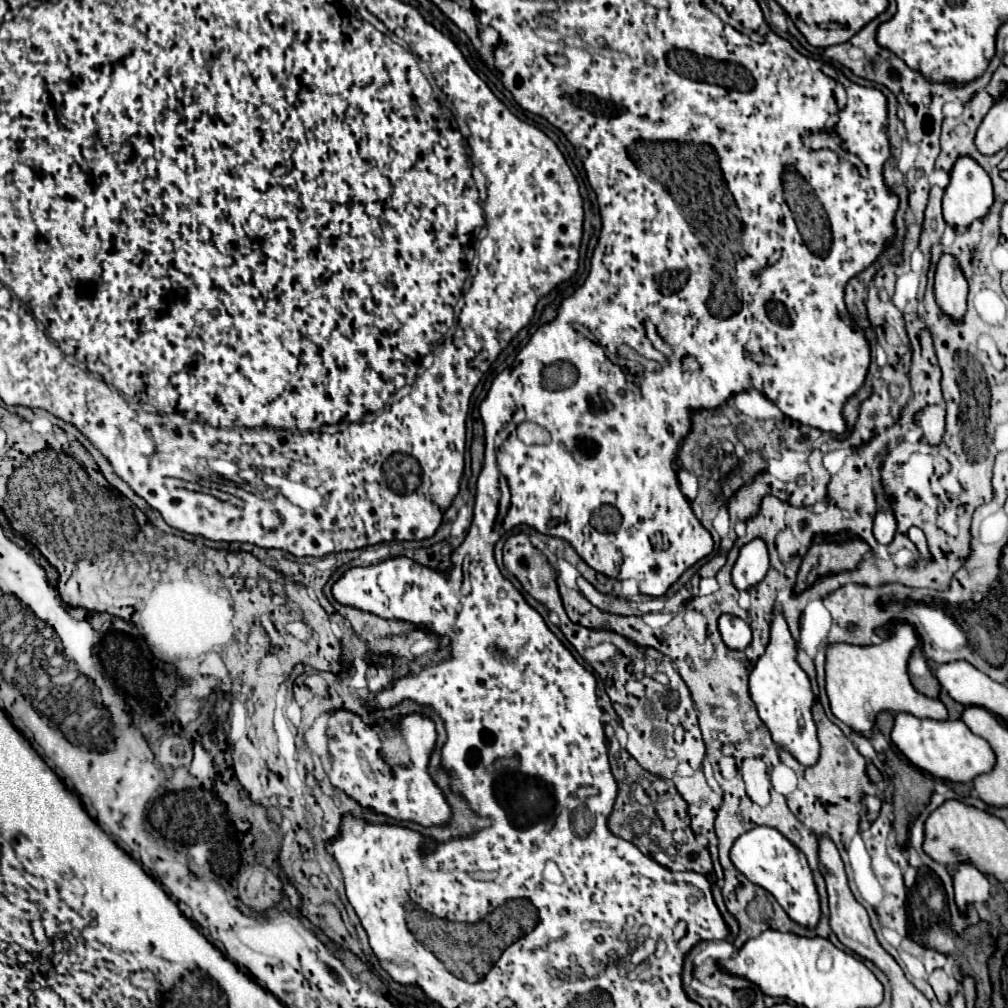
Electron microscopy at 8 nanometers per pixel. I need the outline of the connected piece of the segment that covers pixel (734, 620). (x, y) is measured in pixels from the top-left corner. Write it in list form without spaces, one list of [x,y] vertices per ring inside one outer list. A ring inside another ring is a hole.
[[[722,615],[720,621],[718,621],[718,627],[720,627],[722,641],[734,651],[746,649],[750,645],[750,641],[752,641],[752,631],[750,631],[748,623],[742,621],[740,617]]]

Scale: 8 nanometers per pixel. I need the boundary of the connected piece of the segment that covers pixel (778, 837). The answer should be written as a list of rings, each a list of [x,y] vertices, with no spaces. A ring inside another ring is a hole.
[[[756,827],[740,835],[730,851],[730,859],[740,873],[744,873],[752,883],[770,891],[792,921],[808,929],[816,929],[820,921],[820,895],[812,877],[812,869],[804,859],[804,853],[794,847],[780,831],[772,827]]]

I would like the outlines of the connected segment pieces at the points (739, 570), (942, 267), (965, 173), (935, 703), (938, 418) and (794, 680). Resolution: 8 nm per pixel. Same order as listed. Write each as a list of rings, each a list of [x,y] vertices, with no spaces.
[[[754,539],[740,549],[738,561],[732,569],[732,583],[738,591],[746,591],[760,583],[768,571],[768,549],[762,539]]]
[[[942,255],[934,277],[936,303],[954,323],[960,323],[966,311],[968,281],[962,275],[958,261],[952,255]]]
[[[960,157],[950,173],[950,185],[944,191],[944,199],[942,199],[944,221],[952,227],[960,227],[960,225],[968,227],[976,219],[986,217],[992,203],[994,203],[994,193],[992,193],[992,183],[990,183],[988,173],[974,159]]]
[[[898,623],[892,635],[880,645],[830,645],[826,653],[826,693],[830,699],[832,713],[866,739],[872,739],[876,715],[882,711],[902,711],[920,719],[946,721],[946,707],[938,699],[928,699],[918,693],[908,679],[908,657],[916,645],[918,637],[908,623]]]
[[[926,407],[916,415],[916,423],[924,429],[924,439],[930,445],[938,445],[946,429],[946,411],[944,407]]]
[[[776,615],[770,625],[770,643],[766,647],[766,653],[758,659],[754,671],[750,673],[750,695],[756,703],[760,719],[772,733],[774,743],[788,751],[802,765],[812,767],[820,757],[816,725],[810,713],[814,693],[810,689],[808,675],[800,669],[796,661],[796,641],[792,639],[786,621],[780,615]]]

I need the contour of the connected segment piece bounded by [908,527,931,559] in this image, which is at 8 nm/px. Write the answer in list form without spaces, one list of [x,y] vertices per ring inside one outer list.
[[[911,527],[908,531],[908,537],[916,545],[922,558],[931,559],[926,537],[920,528]]]

